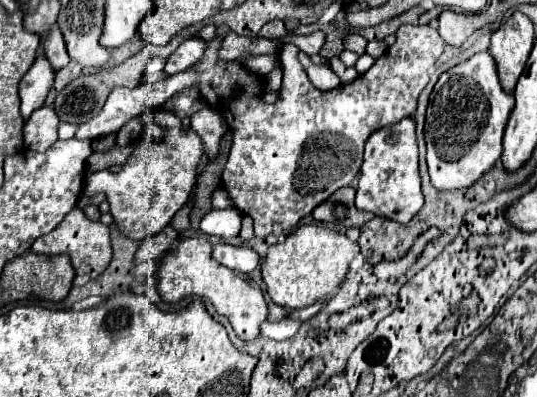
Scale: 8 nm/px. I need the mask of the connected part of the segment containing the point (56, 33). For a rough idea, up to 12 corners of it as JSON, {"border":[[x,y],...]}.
{"border":[[59,27],[49,29],[41,41],[53,69],[69,63]]}

